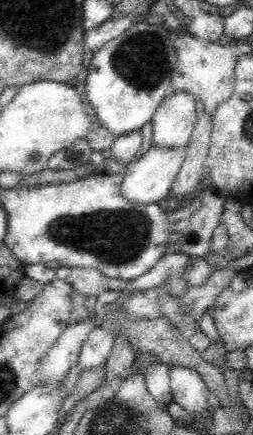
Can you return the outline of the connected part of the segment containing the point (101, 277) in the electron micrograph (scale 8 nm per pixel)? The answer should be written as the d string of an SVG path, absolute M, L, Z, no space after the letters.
M63 267L56 270L56 277L71 285L71 290L77 290L85 297L97 297L107 290L107 277L102 271L92 267Z

